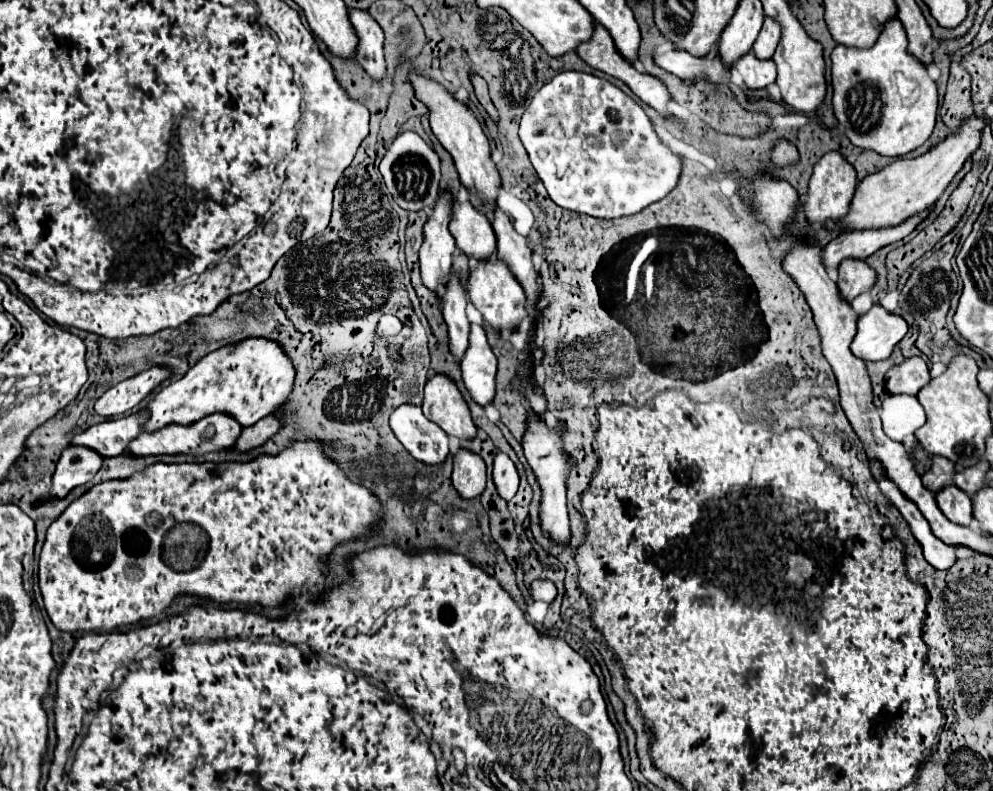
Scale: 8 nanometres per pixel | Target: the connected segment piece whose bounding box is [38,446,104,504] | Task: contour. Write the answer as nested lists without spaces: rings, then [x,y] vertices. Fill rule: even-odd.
[[[68,446],[62,452],[62,458],[56,466],[56,472],[52,476],[52,484],[46,494],[38,498],[40,504],[48,504],[54,500],[62,500],[68,496],[70,490],[76,486],[82,486],[90,482],[96,472],[102,466],[102,456],[90,448],[78,448],[78,446]]]

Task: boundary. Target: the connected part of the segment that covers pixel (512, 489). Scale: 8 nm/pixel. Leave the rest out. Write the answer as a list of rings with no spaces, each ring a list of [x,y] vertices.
[[[498,452],[494,456],[494,472],[492,472],[492,480],[496,484],[496,490],[498,490],[498,496],[504,498],[506,502],[514,498],[516,490],[518,490],[518,472],[516,472],[516,466],[514,462],[504,454],[504,452]]]

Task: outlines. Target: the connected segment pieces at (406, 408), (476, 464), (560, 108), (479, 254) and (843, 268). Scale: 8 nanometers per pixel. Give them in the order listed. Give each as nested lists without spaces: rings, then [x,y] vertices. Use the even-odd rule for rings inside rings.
[[[404,404],[396,408],[390,416],[390,428],[418,462],[428,466],[446,462],[450,454],[448,436],[422,414],[420,406]]]
[[[458,450],[454,456],[452,486],[462,496],[462,500],[480,498],[486,488],[486,466],[482,458],[468,450]]]
[[[560,72],[536,92],[522,116],[520,140],[548,196],[560,208],[594,218],[614,220],[638,214],[652,202],[666,198],[682,172],[682,156],[660,142],[646,112],[608,80],[584,72]]]
[[[456,202],[456,208],[452,208],[450,232],[456,240],[456,246],[478,260],[490,258],[496,250],[496,236],[490,220],[470,202]]]
[[[842,260],[840,264],[840,278],[838,278],[838,288],[844,300],[852,300],[854,296],[868,292],[876,284],[876,272],[866,264],[866,260]]]

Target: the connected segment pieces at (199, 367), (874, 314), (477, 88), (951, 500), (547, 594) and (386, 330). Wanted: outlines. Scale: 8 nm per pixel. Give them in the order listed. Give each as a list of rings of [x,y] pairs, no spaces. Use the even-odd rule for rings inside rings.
[[[248,338],[234,346],[220,348],[204,356],[194,368],[188,370],[180,380],[170,382],[162,392],[158,392],[142,410],[150,412],[144,432],[156,432],[168,424],[194,424],[212,412],[224,412],[236,418],[242,426],[252,426],[260,418],[268,416],[292,392],[294,366],[284,350],[266,338]]]
[[[874,304],[866,314],[858,316],[858,332],[852,340],[852,354],[862,360],[886,360],[892,348],[904,338],[908,324]]]
[[[470,74],[470,82],[472,82],[472,86],[474,86],[474,92],[476,92],[478,102],[486,108],[486,112],[490,114],[490,118],[496,120],[496,118],[498,118],[498,112],[496,112],[492,100],[490,100],[490,96],[488,96],[488,86],[486,86],[484,78],[480,78],[478,74]]]
[[[944,484],[936,494],[936,502],[944,516],[960,526],[970,526],[972,522],[972,500],[956,484]]]
[[[534,580],[530,584],[530,594],[532,600],[542,600],[550,604],[556,598],[556,586],[550,580]]]
[[[382,316],[376,332],[378,332],[380,336],[394,336],[394,334],[398,334],[400,330],[402,330],[402,324],[400,324],[400,320],[398,320],[396,316]]]

